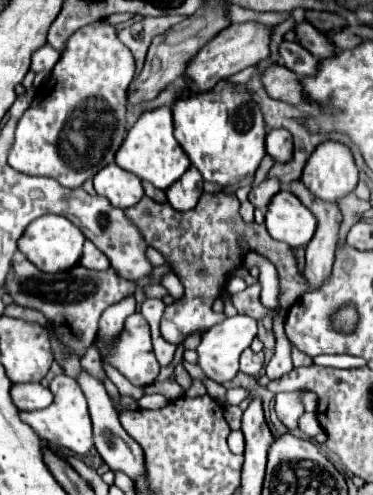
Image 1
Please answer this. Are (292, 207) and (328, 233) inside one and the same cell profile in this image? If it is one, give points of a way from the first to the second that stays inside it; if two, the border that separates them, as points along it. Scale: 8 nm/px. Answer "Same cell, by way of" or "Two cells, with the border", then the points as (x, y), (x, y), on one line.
Two cells, with the border (288, 188), (314, 214), (317, 220), (314, 237), (305, 247)

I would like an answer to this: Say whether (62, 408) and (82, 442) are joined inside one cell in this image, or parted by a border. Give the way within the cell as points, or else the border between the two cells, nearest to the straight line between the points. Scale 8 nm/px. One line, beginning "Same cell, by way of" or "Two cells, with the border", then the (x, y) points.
Same cell, by way of (84, 441)

